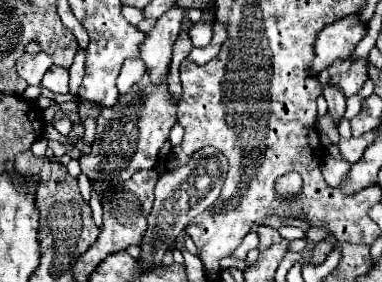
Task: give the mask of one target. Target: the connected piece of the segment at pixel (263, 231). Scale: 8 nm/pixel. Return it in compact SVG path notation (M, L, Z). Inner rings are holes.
M258 227L258 235L260 235L260 251L266 249L266 245L274 245L274 241L280 241L280 233L272 227Z

